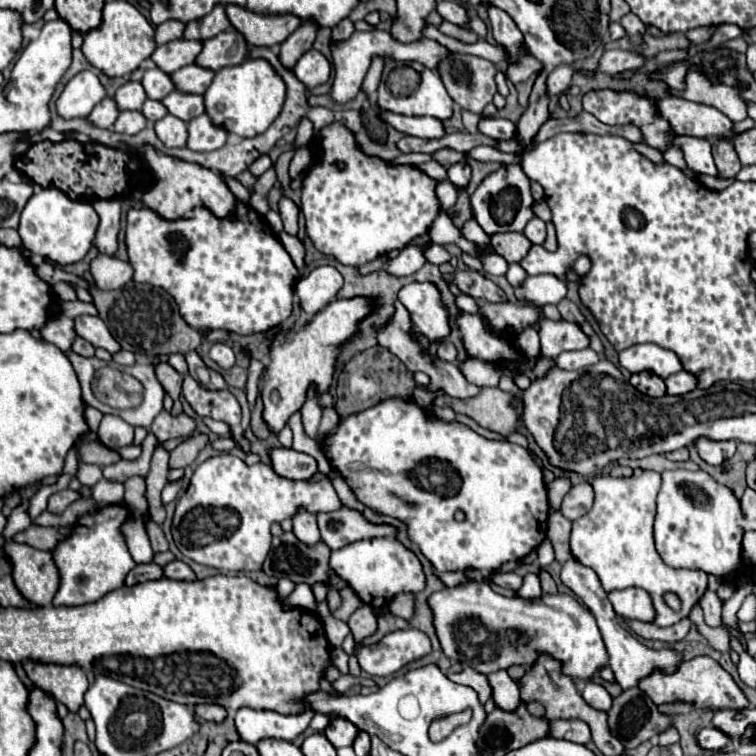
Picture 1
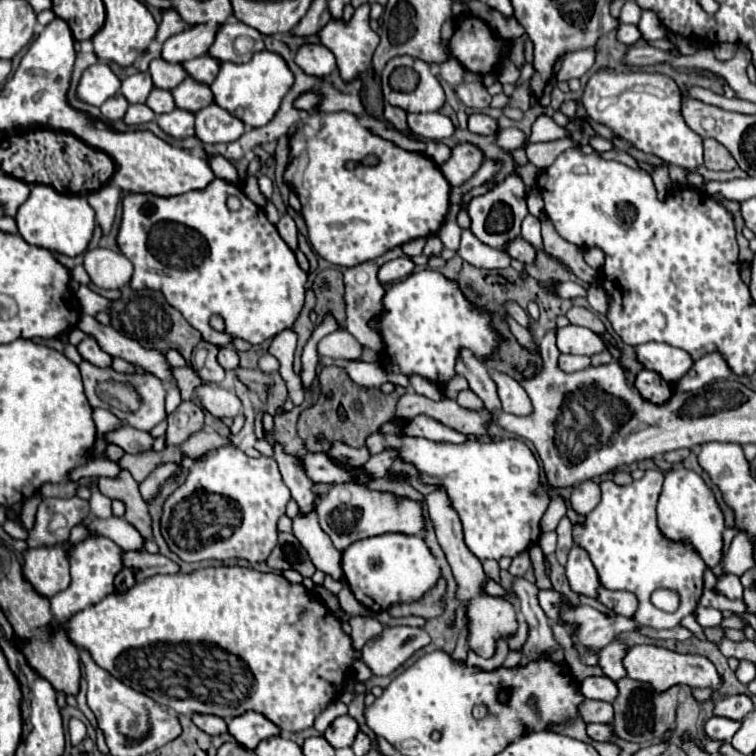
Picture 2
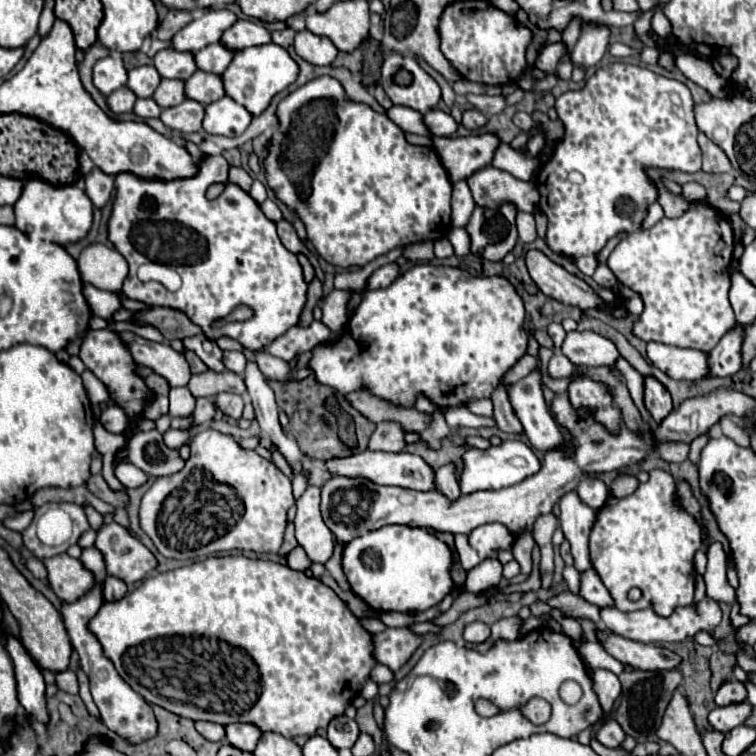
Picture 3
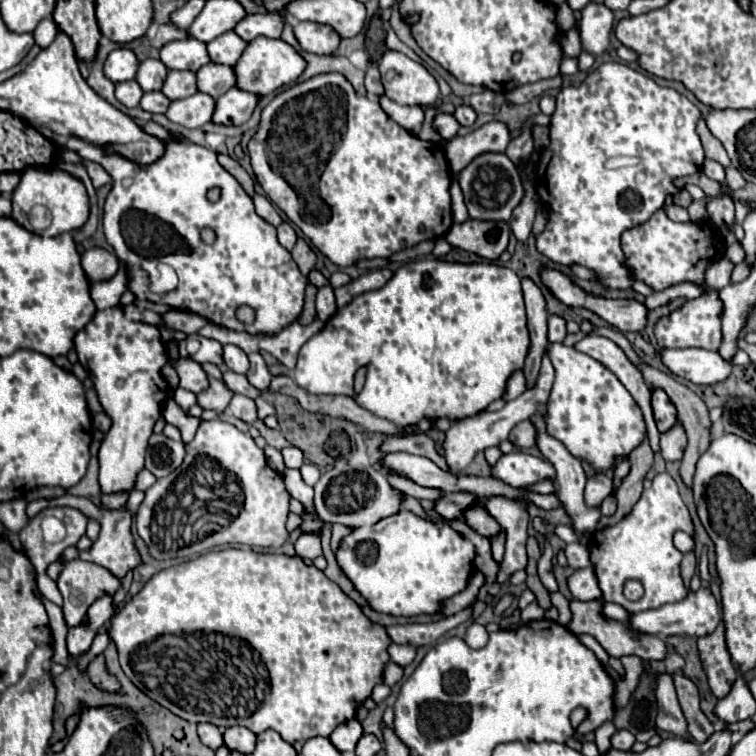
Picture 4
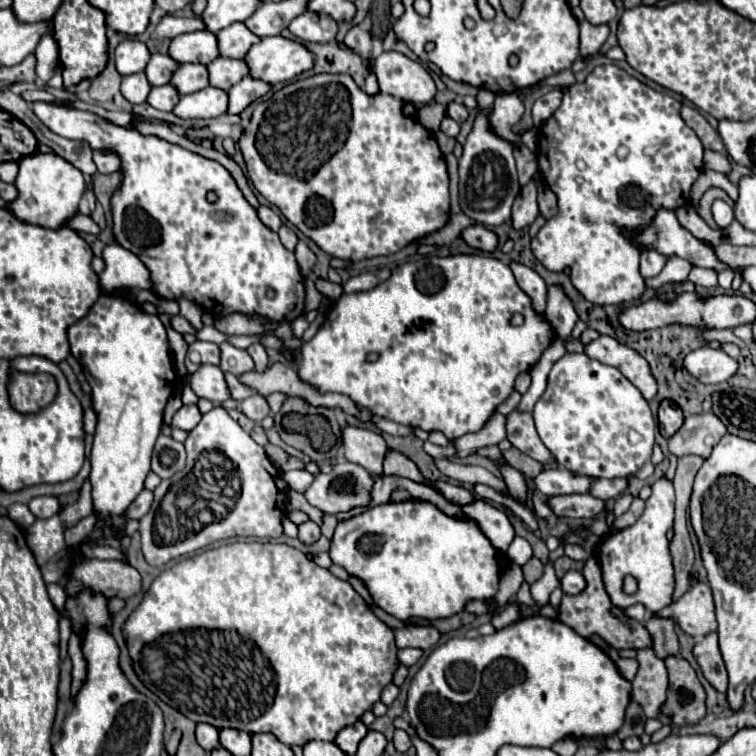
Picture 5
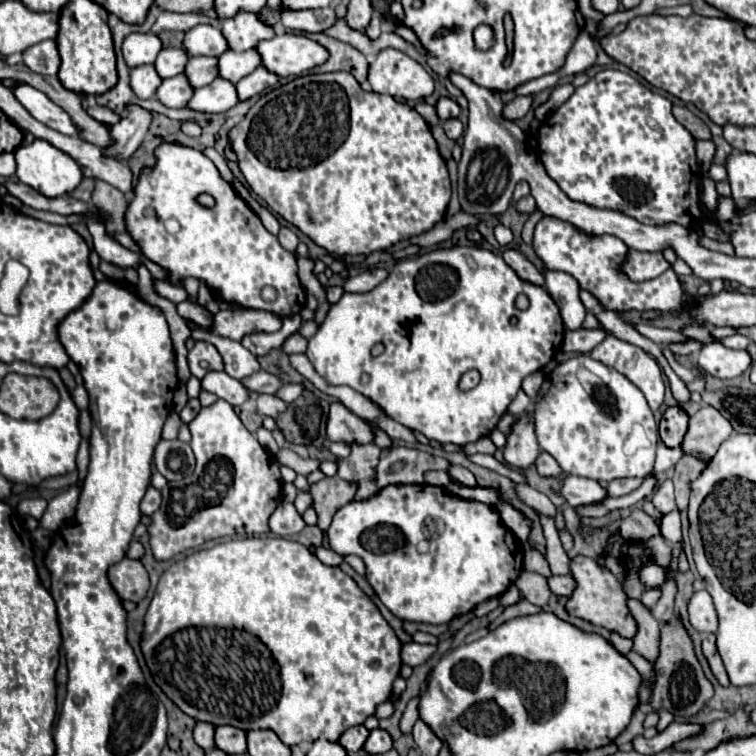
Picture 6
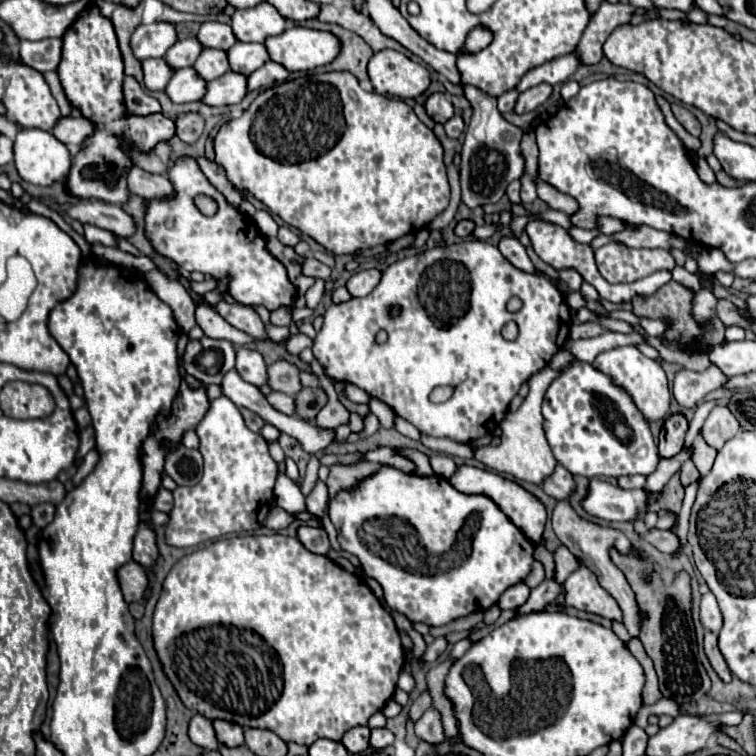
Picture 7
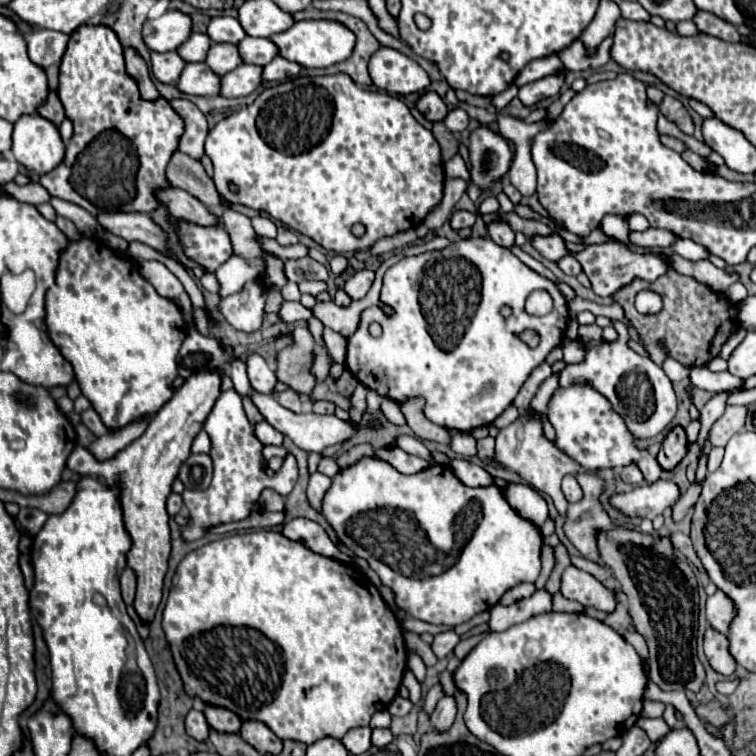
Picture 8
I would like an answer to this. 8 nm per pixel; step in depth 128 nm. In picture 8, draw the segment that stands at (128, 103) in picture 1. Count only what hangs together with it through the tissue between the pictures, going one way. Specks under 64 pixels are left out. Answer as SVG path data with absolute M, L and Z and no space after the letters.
M194 32L190 34L190 38L178 46L178 54L184 62L202 62L202 58L206 58L206 50L210 48L210 38L206 38L206 34Z

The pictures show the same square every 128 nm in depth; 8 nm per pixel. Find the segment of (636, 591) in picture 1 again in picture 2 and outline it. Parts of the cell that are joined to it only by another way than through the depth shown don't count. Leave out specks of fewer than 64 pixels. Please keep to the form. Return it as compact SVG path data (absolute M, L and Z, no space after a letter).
M600 588L598 600L614 614L622 614L626 618L634 618L636 608L638 608L638 598L632 592L626 590L606 590Z

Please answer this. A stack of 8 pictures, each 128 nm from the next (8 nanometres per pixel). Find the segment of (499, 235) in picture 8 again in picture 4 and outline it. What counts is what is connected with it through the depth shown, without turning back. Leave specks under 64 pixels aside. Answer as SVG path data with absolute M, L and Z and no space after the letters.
M522 278L522 290L526 300L526 316L528 316L528 332L530 332L530 350L522 372L526 376L526 388L534 388L540 374L540 362L548 346L548 338L546 338L548 312L540 288L530 278Z

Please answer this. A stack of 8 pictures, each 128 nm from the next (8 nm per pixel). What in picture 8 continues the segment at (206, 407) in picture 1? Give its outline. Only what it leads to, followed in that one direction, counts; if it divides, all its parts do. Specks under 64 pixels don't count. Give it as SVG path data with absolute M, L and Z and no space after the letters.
M284 390L284 392L280 392L276 398L278 398L278 402L280 402L284 408L288 408L288 410L292 410L292 412L300 412L300 410L302 410L300 396L294 394L294 390Z

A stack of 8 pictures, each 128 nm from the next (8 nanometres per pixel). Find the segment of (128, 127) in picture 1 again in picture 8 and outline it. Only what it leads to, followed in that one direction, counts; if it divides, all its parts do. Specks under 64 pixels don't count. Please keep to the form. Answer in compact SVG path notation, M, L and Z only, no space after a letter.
M192 62L184 66L176 86L182 94L188 94L188 96L216 96L218 82L220 82L220 76L210 74L204 62Z

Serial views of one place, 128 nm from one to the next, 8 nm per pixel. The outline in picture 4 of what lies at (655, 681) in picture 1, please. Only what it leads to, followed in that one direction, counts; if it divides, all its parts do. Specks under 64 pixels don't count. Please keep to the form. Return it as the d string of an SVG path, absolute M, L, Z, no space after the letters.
M572 600L570 610L572 610L570 630L574 634L590 634L590 636L594 636L600 642L600 646L614 658L634 654L634 656L650 662L650 660L664 660L666 654L668 654L668 646L666 646L666 642L662 638L650 638L650 634L634 634L634 630L630 630L630 626L626 626L626 622L614 622L614 620L604 618L600 600L592 600L592 602Z

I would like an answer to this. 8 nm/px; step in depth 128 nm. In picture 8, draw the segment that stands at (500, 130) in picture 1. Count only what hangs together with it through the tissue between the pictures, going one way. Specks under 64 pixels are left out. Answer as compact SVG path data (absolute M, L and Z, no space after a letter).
M426 92L416 108L430 120L430 122L438 122L438 120L444 120L446 114L448 114L448 106L444 104L444 100L436 94L436 92Z

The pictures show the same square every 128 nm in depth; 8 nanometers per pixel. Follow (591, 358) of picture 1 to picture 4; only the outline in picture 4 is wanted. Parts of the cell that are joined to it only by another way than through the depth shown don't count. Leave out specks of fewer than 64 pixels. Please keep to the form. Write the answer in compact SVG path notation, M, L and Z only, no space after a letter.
M544 356L542 370L540 370L540 376L538 376L538 382L536 382L534 390L526 390L518 398L506 402L506 406L502 410L498 410L498 412L478 412L478 414L474 414L470 418L464 418L464 420L456 422L446 432L446 440L444 440L444 456L446 456L446 464L448 464L450 474L460 474L472 462L476 452L480 452L480 450L484 450L488 446L498 446L502 440L506 440L510 430L518 422L526 420L530 414L534 414L534 406L538 406L538 402L548 402L552 384L554 384L554 366L552 366L550 358Z

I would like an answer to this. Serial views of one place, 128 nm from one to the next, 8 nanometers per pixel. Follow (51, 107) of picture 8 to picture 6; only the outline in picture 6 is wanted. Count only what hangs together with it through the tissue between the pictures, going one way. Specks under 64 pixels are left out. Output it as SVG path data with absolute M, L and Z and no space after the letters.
M90 106L88 108L88 114L92 116L92 118L96 118L98 122L112 122L112 124L116 124L116 122L120 122L120 114L116 114L114 110L110 110L110 108L106 108L106 106Z

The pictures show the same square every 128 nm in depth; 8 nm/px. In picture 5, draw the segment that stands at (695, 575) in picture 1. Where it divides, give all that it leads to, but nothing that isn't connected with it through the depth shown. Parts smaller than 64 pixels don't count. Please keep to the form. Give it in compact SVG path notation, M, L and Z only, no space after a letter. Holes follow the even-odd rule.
M660 478L652 484L652 494L646 500L644 514L632 526L600 538L600 542L594 548L594 556L600 562L604 588L614 606L628 608L640 602L646 606L650 614L654 614L654 610L662 610L662 606L668 606L672 602L674 566L666 538L666 532L672 528L672 524L674 524L674 488L670 480ZM626 574L632 574L638 580L638 592L632 596L624 594L622 590L622 580Z

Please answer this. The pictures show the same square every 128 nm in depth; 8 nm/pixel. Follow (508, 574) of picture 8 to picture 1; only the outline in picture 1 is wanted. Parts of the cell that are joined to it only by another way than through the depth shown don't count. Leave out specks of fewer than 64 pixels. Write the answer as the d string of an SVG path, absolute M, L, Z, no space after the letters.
M370 538L334 550L330 556L330 568L362 598L364 604L372 608L382 608L396 594L424 590L424 572L420 560L396 538Z

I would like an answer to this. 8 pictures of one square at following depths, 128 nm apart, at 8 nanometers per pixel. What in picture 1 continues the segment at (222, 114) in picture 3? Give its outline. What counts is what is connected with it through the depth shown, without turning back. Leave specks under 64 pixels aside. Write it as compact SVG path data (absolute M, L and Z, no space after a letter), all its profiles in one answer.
M206 114L192 118L188 122L188 140L186 140L186 148L194 150L194 152L210 152L220 148L226 142L226 130L218 130L210 118L206 118Z

